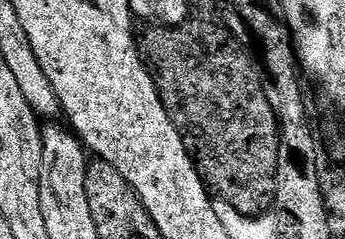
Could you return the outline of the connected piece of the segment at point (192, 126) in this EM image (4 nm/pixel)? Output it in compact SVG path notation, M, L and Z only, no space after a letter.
M187 20L178 26L165 24L139 25L136 30L136 41L138 43L138 55L141 56L146 70L152 76L152 80L156 84L156 92L160 96L160 100L172 120L176 132L180 132L180 140L184 144L188 156L194 161L194 166L198 169L198 174L202 177L202 183L206 185L207 190L217 201L232 204L232 208L236 208L236 212L240 212L246 218L257 218L265 215L274 205L280 136L278 135L278 121L272 112L272 104L268 104L268 96L264 96L262 71L258 69L258 63L248 53L247 47L241 46L225 26L221 24L213 26L210 22L193 22L193 20Z

